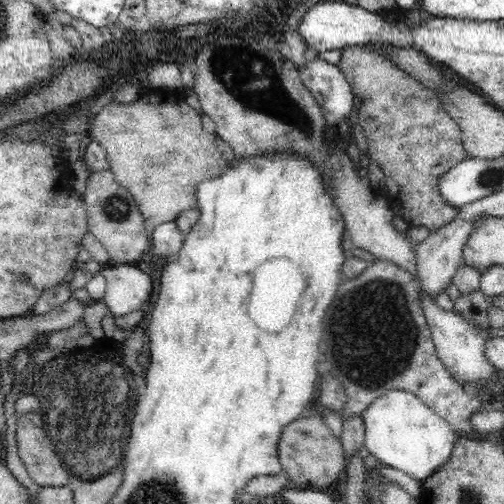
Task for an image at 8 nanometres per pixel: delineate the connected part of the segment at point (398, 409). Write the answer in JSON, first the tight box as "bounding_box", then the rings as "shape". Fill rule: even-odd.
{"bounding_box":[364,390,456,483],"shape":[[[390,390],[364,410],[365,446],[379,463],[404,473],[420,483],[433,476],[452,457],[456,431],[415,394]]]}

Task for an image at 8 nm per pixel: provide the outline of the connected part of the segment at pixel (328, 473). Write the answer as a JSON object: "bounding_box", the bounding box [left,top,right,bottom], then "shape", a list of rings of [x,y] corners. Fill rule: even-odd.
{"bounding_box":[278,418,347,489],"shape":[[[298,418],[282,430],[278,451],[282,470],[292,481],[293,488],[316,489],[321,485],[332,484],[343,477],[347,466],[347,453],[340,437],[336,436],[326,425],[323,418]],[[310,484],[317,484],[310,486]]]}

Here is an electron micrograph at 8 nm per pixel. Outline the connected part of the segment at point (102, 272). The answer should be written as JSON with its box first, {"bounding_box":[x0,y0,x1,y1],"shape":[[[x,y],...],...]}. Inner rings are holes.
{"bounding_box":[97,264,152,319],"shape":[[[116,264],[112,269],[100,268],[97,275],[106,279],[105,295],[100,300],[117,319],[132,312],[142,310],[149,292],[152,291],[152,278],[132,264]]]}

